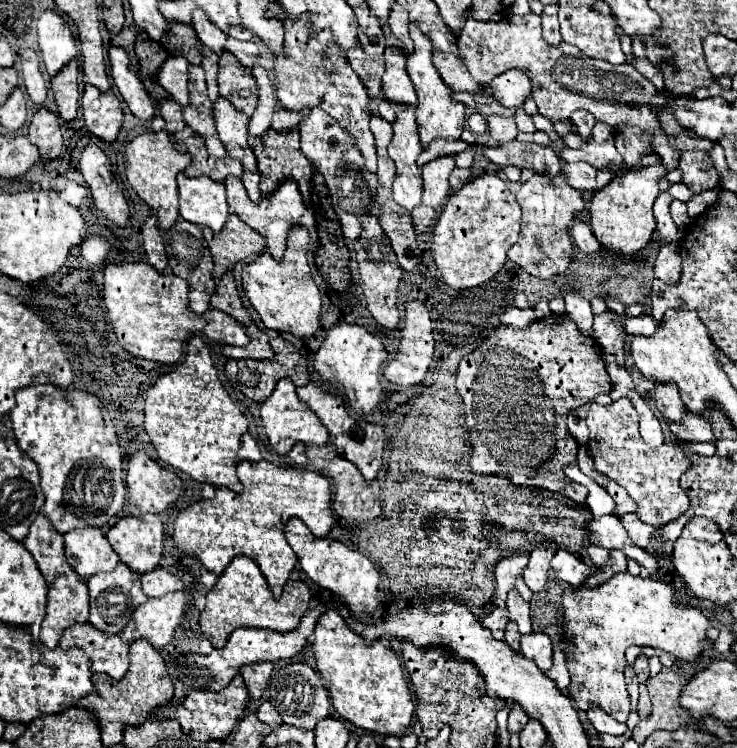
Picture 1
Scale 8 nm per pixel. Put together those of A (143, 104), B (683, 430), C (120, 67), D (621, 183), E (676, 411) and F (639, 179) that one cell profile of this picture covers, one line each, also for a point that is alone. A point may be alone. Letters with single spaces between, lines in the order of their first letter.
A C
B
D F
E

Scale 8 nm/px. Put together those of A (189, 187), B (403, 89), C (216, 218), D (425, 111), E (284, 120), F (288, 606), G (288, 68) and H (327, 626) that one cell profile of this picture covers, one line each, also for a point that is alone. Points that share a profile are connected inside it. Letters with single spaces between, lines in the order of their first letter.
A C
B
D
E
F
G
H

